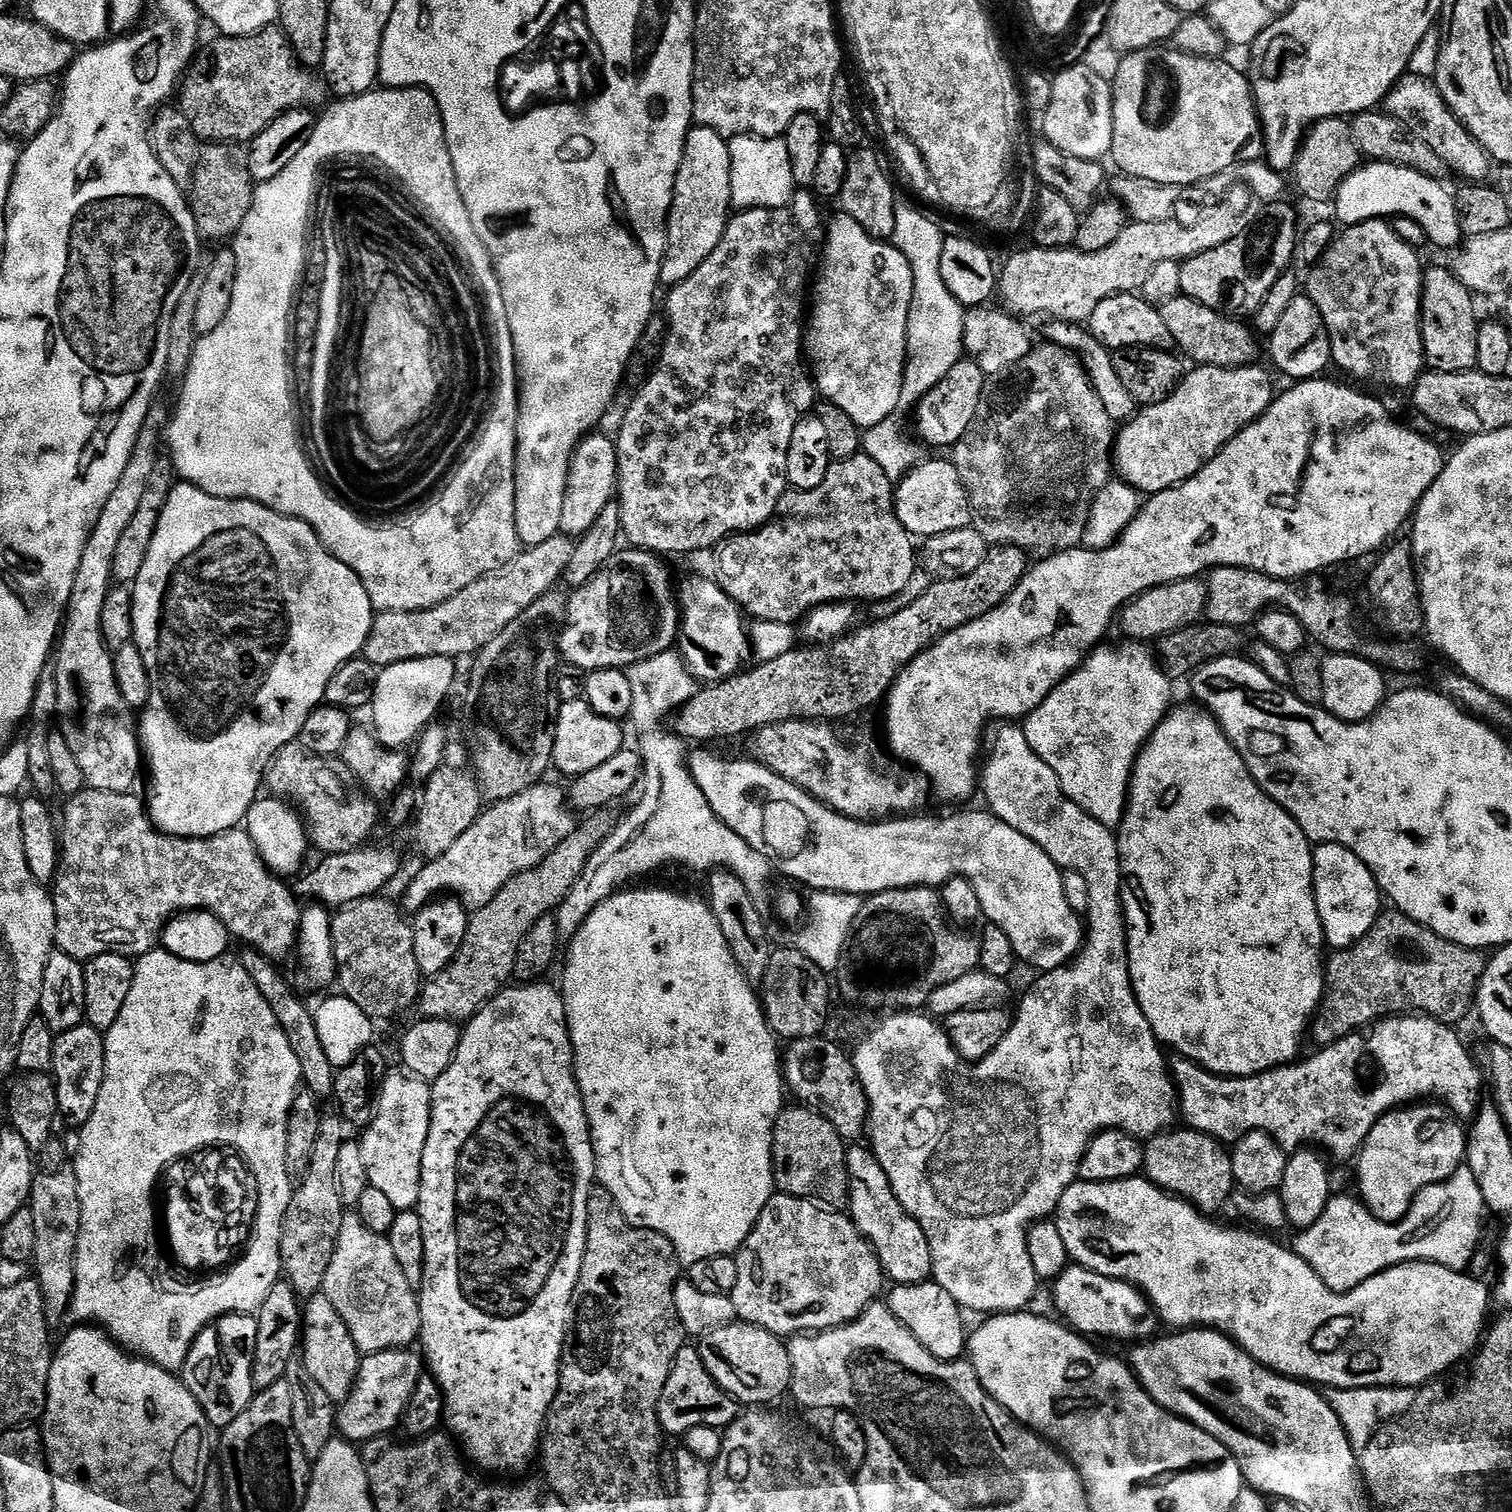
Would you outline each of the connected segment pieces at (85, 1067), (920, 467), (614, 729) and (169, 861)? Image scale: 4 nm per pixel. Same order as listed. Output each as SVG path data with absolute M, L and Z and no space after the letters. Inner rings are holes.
M85 1022L57 1035L50 1076L56 1085L59 1119L63 1123L65 1120L73 1130L83 1128L90 1114L94 1114L94 1106L98 1106L98 1090L102 1090L105 1070L106 1050L103 1032L99 1032L97 1028Z
M925 459L907 472L894 488L898 520L906 526L906 530L913 538L927 538L938 534L946 534L950 530L962 530L969 527L972 522L972 507L968 501L962 478L952 464L951 459L927 460Z
M582 698L563 701L556 713L556 737L552 755L555 771L560 771L567 778L575 778L586 774L586 770L602 766L602 762L614 758L614 754L625 747L624 732L620 728L623 728L621 721L596 714Z
M88 788L65 804L64 828L62 824L58 836L59 868L51 894L56 907L55 947L70 958L87 962L111 952L139 958L161 943L164 928L173 916L197 910L215 914L228 927L229 937L237 936L242 945L256 949L273 962L281 962L297 951L301 901L279 875L265 866L243 827L206 838L168 836L153 824L145 801L132 792Z

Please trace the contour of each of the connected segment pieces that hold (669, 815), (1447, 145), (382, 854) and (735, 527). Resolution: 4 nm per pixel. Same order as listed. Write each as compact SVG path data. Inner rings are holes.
M669 650L658 654L657 656L651 656L646 658L642 662L632 665L631 668L627 669L628 677L630 678L630 686L632 688L632 693L634 694L634 706L632 707L632 715L630 717L630 724L633 724L638 731L641 732L640 745L638 745L638 751L640 753L640 759L642 761L642 789L644 788L644 793L640 796L640 801L632 808L632 813L625 818L621 824L617 823L613 827L612 831L609 832L608 837L599 844L599 846L594 850L594 854L586 862L586 866L582 870L582 874L578 878L578 882L574 882L574 886L570 886L570 894L566 894L566 898L562 903L560 903L559 908L556 909L554 915L556 918L556 931L560 933L561 937L570 938L577 930L582 926L582 922L587 916L591 914L592 911L603 900L608 900L609 897L613 896L618 891L621 891L625 887L624 884L627 880L632 880L635 876L644 876L647 872L652 872L655 868L664 868L667 864L685 864L688 868L704 868L703 870L723 870L726 872L733 872L738 878L742 878L742 883L746 885L746 890L750 890L750 894L758 902L763 901L763 896L768 892L768 879L774 876L774 869L771 864L768 863L766 857L764 857L761 852L754 850L750 846L750 842L746 842L746 838L738 838L738 834L734 834L734 830L730 830L730 826L726 826L726 822L722 822L718 818L718 814L714 814L714 810L710 810L710 802L706 802L706 794L702 794L702 790L698 790L698 782L694 782L694 778L688 772L688 766L686 763L686 748L685 741L681 740L679 736L676 735L675 731L668 730L664 732L663 720L673 715L685 702L693 696L698 690L698 681L695 676L692 676L688 672L688 668L684 664L684 658L680 655L679 651Z
M1406 74L1388 92L1383 107L1389 116L1398 118L1398 122L1410 126L1410 130L1414 130L1418 138L1424 139L1451 171L1453 168L1465 176L1465 181L1487 181L1488 171L1494 167L1488 152L1465 130L1464 123L1450 110L1450 106L1429 77Z
M372 847L355 848L333 856L325 855L317 868L310 869L308 873L305 871L299 877L301 880L294 884L295 895L329 910L358 902L362 898L381 895L385 891L383 888L400 872L400 856L392 848Z
M800 190L793 195L787 208L749 208L733 215L728 221L722 242L686 282L674 286L667 293L668 336L660 359L656 361L649 377L635 389L636 397L624 412L620 433L615 433L618 454L618 503L622 514L620 531L625 541L645 552L700 552L703 548L715 549L727 536L741 532L755 532L776 512L785 492L789 491L786 478L786 454L790 454L790 437L801 416L813 411L818 400L816 385L810 379L809 369L802 359L802 345L806 340L806 301L810 296L810 277L818 260L818 245L825 239L826 220L820 217L821 205L811 191Z

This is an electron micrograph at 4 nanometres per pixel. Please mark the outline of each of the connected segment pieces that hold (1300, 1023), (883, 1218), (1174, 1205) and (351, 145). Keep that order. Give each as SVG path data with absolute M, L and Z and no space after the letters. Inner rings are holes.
M1184 704L1181 708L1176 706L1169 711L1140 749L1132 767L1128 806L1118 829L1120 873L1124 876L1120 893L1124 903L1124 923L1128 925L1128 973L1138 1006L1142 1014L1146 1014L1146 1022L1150 1022L1161 1045L1172 1047L1183 1059L1193 1060L1219 1076L1253 1076L1282 1064L1291 1064L1301 1055L1300 1043L1304 1036L1306 1040L1310 1017L1324 998L1326 945L1312 889L1313 845L1295 818L1261 790L1215 715L1203 706L1192 704Z
M858 1146L847 1149L847 1211L858 1231L876 1249L876 1256L884 1268L885 1277L893 1285L920 1284L932 1275L932 1259L930 1258L930 1246L926 1242L926 1234L922 1230L922 1226L918 1226L915 1218L905 1210L902 1202L898 1202L898 1198L890 1186L890 1178L886 1178L886 1170L882 1170L871 1147L854 1147Z
M1133 1178L1130 1180L1115 1180L1114 1182L1077 1182L1071 1184L1062 1194L1054 1213L1054 1219L1058 1226L1058 1234L1062 1234L1062 1242L1066 1242L1066 1250L1069 1257L1079 1267L1089 1268L1098 1274L1106 1274L1110 1278L1125 1280L1128 1284L1135 1284L1145 1296L1148 1297L1152 1307L1156 1309L1159 1319L1169 1324L1172 1330L1187 1330L1197 1326L1211 1326L1218 1332L1236 1341L1236 1344L1250 1358L1254 1358L1264 1368L1271 1372L1278 1372L1282 1376L1301 1382L1307 1382L1312 1386L1325 1384L1325 1389L1333 1388L1414 1388L1419 1389L1427 1385L1435 1376L1448 1372L1459 1360L1467 1361L1477 1351L1482 1337L1486 1332L1484 1315L1488 1312L1488 1300L1490 1304L1490 1288L1480 1280L1468 1276L1467 1271L1455 1272L1441 1264L1435 1264L1429 1260L1411 1260L1408 1264L1399 1264L1379 1272L1373 1276L1364 1277L1354 1290L1349 1292L1335 1292L1314 1274L1314 1270L1305 1260L1292 1251L1291 1247L1279 1244L1271 1240L1263 1231L1251 1232L1248 1228L1231 1228L1228 1224L1219 1224L1219 1219L1211 1215L1199 1212L1195 1206L1187 1200L1181 1200L1170 1192L1164 1192L1157 1184L1152 1184L1147 1178Z
M381 87L361 96L340 98L332 103L336 104L329 103L319 113L309 141L298 151L294 160L270 181L257 183L252 189L250 212L246 214L246 218L242 218L242 226L236 231L230 244L238 262L238 278L234 278L234 299L230 302L226 319L214 330L210 330L210 334L197 339L188 367L192 388L184 388L180 392L177 412L171 413L166 425L166 448L172 451L172 467L181 481L218 498L253 500L283 516L293 516L309 524L320 535L321 542L339 560L346 562L346 566L350 566L354 574L358 574L362 586L366 586L370 594L370 602L376 612L426 610L446 602L451 596L458 594L458 590L466 590L466 586L482 578L482 574L490 574L490 570L506 566L506 562L514 559L521 547L516 533L516 427L520 417L520 386L516 374L513 335L510 332L510 322L506 322L506 302L502 302L502 286L496 277L492 259L482 238L478 238L478 230L474 230L474 222L470 222L470 210L466 210L466 202L458 190L454 162L446 146L442 114L432 95L425 88ZM335 156L369 156L370 159L377 160L382 167L389 168L404 183L405 190L440 223L439 231L451 241L454 248L456 243L455 251L466 268L468 263L467 271L470 276L472 271L471 279L474 284L476 279L478 292L480 287L479 295L486 309L486 320L487 323L488 320L492 323L492 332L496 336L494 356L495 359L496 356L500 359L500 368L498 364L492 404L490 400L490 407L474 440L476 449L459 461L460 469L458 464L451 473L452 481L450 476L447 483L439 489L440 497L417 518L416 524L392 524L389 528L375 528L362 517L355 516L347 503L341 502L331 491L328 493L324 489L325 481L320 481L315 470L308 465L308 460L300 449L300 440L296 437L296 420L292 417L292 392L288 389L288 319L293 319L294 301L304 273L300 268L301 245L305 241L304 218L307 215L311 189L318 182L316 171L320 164Z

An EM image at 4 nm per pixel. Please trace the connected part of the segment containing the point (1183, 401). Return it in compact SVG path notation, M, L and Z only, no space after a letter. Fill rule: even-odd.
M1259 363L1245 364L1243 368L1219 368L1209 364L1193 367L1169 396L1141 407L1136 415L1117 431L1114 449L1115 475L1141 494L1170 490L1194 478L1198 470L1206 467L1238 433L1249 428L1272 405L1273 373L1268 373L1260 367Z

